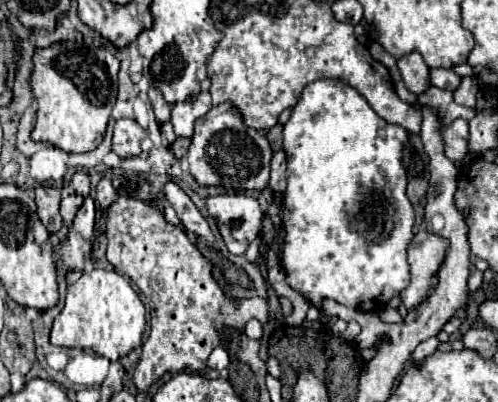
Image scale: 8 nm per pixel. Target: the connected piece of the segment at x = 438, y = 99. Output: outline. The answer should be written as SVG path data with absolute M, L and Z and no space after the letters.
M428 86L428 90L418 96L418 104L432 106L434 112L442 118L444 126L448 126L450 122L454 122L460 116L466 116L466 118L476 116L474 108L466 108L466 106L456 104L450 90L442 90L442 88L436 88L436 86Z

